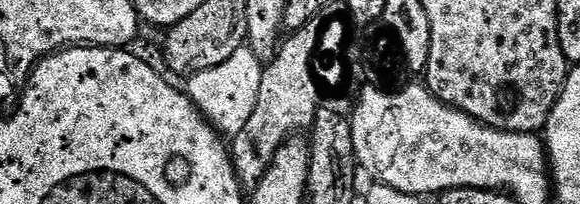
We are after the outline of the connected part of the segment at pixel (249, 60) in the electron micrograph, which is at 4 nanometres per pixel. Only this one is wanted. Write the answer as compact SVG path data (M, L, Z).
M245 44L237 48L237 52L233 52L225 64L217 64L217 68L205 68L205 72L190 75L186 79L185 93L220 135L234 136L241 132L241 128L245 128L249 116L253 116L253 108L257 108L263 68L264 63L253 56L251 47Z

